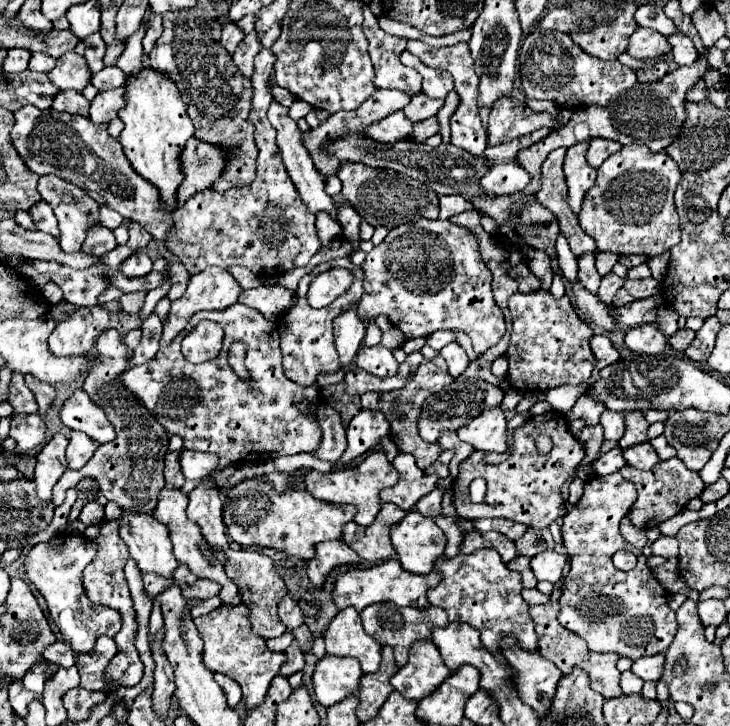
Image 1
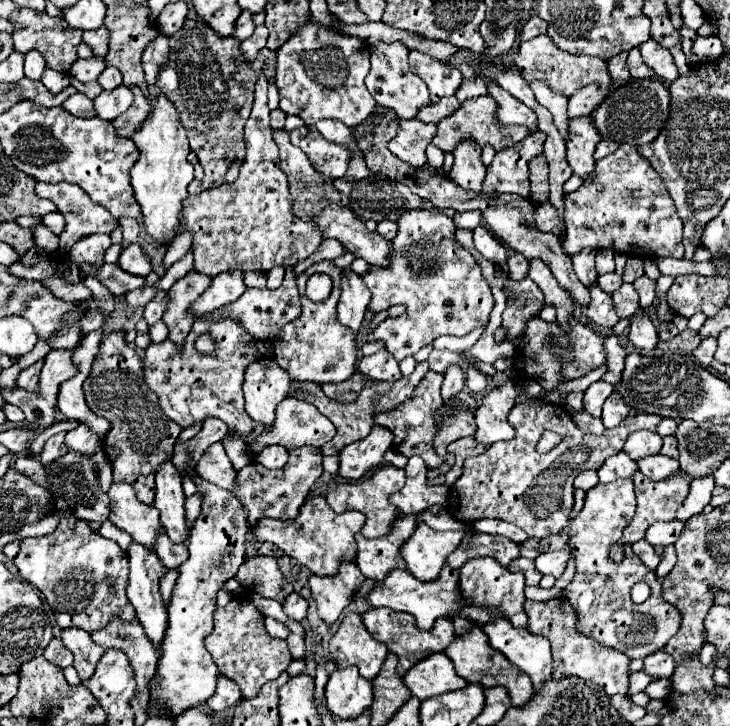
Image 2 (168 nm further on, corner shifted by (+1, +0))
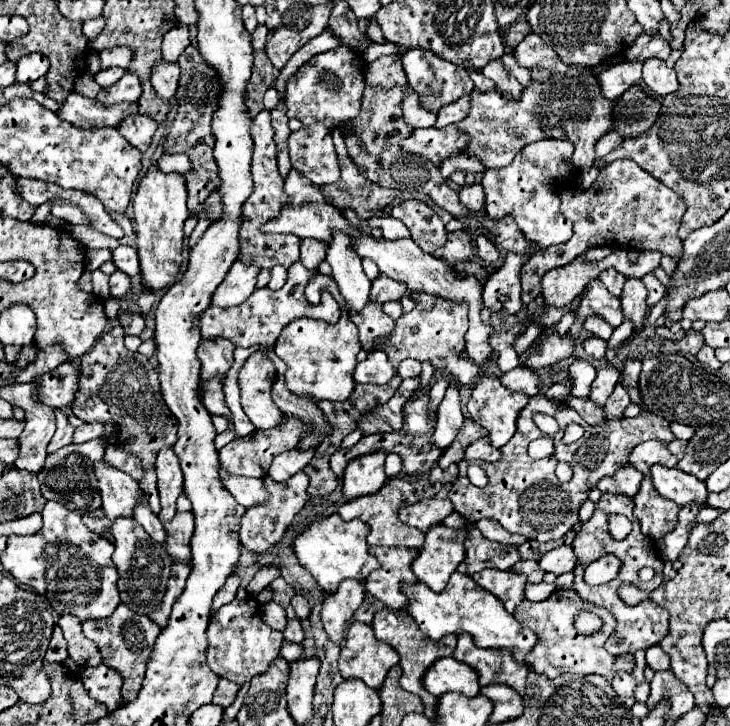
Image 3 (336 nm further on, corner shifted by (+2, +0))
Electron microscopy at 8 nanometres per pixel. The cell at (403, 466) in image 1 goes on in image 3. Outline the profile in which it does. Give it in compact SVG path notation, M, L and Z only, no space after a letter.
M443 484L443 488L439 490L437 496L419 500L415 504L401 506L399 508L399 518L409 526L419 528L421 532L427 532L433 524L443 522L443 518L453 512L453 504L447 496L449 488L451 488L451 484Z

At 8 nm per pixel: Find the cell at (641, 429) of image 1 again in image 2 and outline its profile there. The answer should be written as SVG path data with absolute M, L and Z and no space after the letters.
M638 430L628 438L624 452L632 460L640 460L646 456L658 454L660 448L662 448L662 436L658 436L656 432L650 432L650 430Z

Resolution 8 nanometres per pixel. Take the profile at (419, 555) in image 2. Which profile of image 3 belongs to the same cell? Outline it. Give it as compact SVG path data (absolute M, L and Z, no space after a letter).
M443 524L431 526L425 534L423 548L411 564L417 580L427 584L435 592L441 592L449 576L455 572L457 564L461 564L461 560L465 558L463 540L467 532L467 526L459 530L447 528Z

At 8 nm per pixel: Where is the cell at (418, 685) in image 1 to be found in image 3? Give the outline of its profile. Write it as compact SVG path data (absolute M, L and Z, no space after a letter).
M451 656L433 662L423 674L421 682L423 688L433 696L441 696L445 692L461 692L465 696L479 694L477 674L473 674L469 666L459 664Z

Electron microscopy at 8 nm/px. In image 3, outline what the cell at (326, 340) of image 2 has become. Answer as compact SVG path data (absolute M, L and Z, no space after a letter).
M317 272L309 280L309 284L305 288L305 296L307 296L309 304L319 304L321 288L327 288L333 294L333 298L339 302L339 306L341 306L339 322L329 324L325 320L297 318L283 328L281 336L277 338L275 352L287 364L285 382L287 382L289 388L293 388L293 392L313 396L313 400L331 400L331 402L339 400L341 402L341 400L349 398L349 394L353 392L353 386L355 386L353 370L357 366L357 354L361 350L359 332L357 332L357 326L351 322L345 300L339 294L337 284L331 276Z

